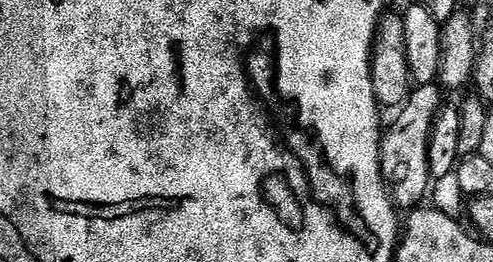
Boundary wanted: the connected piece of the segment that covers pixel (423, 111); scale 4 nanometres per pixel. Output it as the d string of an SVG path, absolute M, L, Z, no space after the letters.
M416 85L410 91L407 101L396 113L400 114L396 116L395 123L388 130L386 127L382 135L379 144L379 163L383 173L383 182L387 186L392 202L400 211L407 209L410 211L418 207L422 203L419 201L427 194L427 185L433 182L428 150L435 119L445 106L443 95L445 95L444 91L438 85Z

